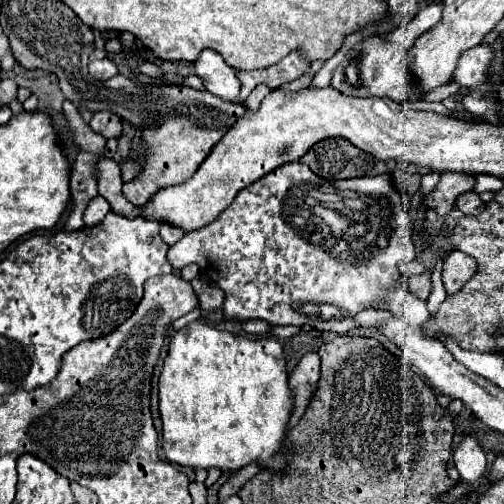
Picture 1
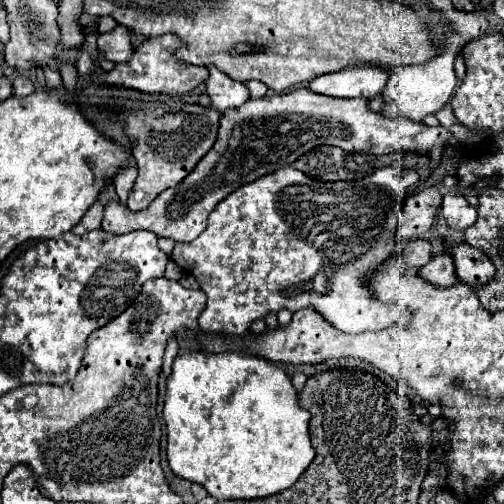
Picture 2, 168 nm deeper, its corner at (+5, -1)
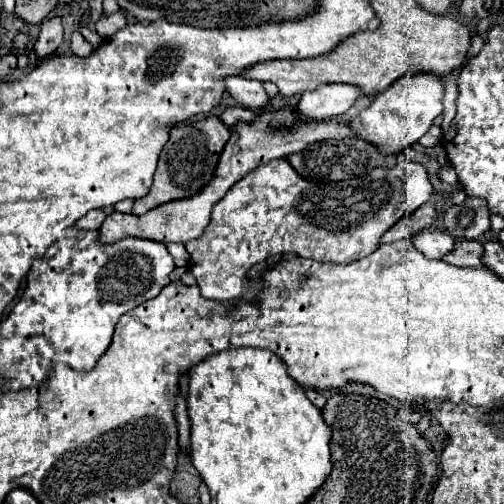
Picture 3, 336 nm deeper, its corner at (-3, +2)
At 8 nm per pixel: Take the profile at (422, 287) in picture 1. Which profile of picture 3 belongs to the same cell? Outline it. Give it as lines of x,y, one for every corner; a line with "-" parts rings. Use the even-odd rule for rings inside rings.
460,241
456,249
450,251
444,261
456,267
480,267
484,255
484,245
480,241

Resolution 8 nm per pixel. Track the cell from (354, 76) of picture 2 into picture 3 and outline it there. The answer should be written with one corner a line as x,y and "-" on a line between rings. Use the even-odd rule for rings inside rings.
320,85
320,89
304,93
294,111
300,115
300,121
328,121
348,111
360,97
360,89
352,85

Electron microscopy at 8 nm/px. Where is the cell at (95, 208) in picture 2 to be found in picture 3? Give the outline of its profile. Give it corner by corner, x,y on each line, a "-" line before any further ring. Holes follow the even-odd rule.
88,211
88,215
80,221
76,221
76,227
78,229
96,229
100,227
100,223
106,219
104,211

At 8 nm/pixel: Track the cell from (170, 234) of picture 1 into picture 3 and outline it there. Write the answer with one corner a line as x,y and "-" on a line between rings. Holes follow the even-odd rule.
172,243
172,245
166,245
166,247
168,247
170,255
174,257
176,267
188,267
188,251
186,251
184,245
176,245
176,243

